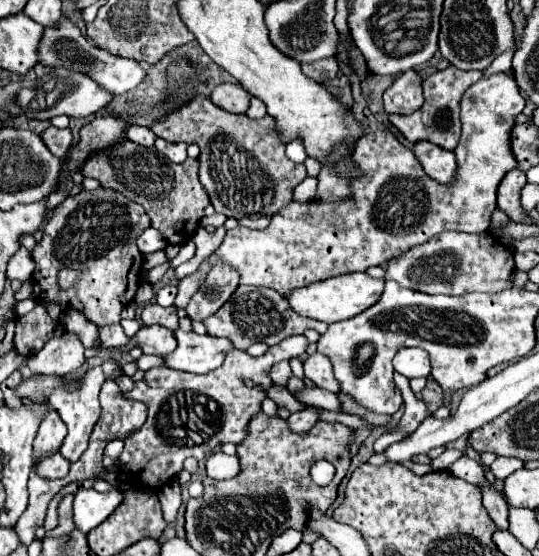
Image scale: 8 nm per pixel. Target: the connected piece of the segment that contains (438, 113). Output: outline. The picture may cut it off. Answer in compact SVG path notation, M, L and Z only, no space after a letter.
M452 65L448 69L444 69L444 71L436 71L424 81L424 99L426 99L424 105L412 115L390 115L390 123L410 143L430 141L430 143L434 143L434 145L438 145L438 147L442 147L446 151L454 151L458 147L460 131L462 131L460 99L462 99L464 91L482 77L484 77L482 71L462 71L462 69L456 69Z

